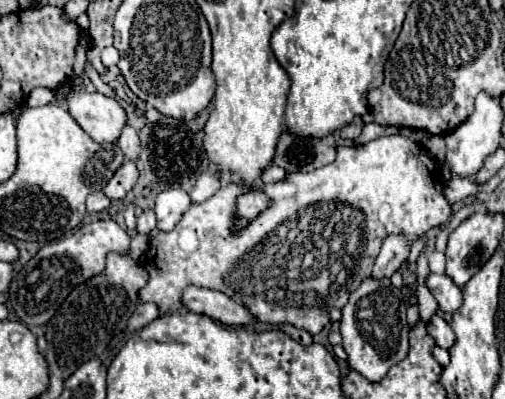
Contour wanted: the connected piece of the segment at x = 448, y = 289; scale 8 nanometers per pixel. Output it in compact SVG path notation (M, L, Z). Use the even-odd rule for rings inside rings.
M430 273L426 277L426 287L436 297L436 301L444 313L454 313L460 307L462 289L448 275Z

